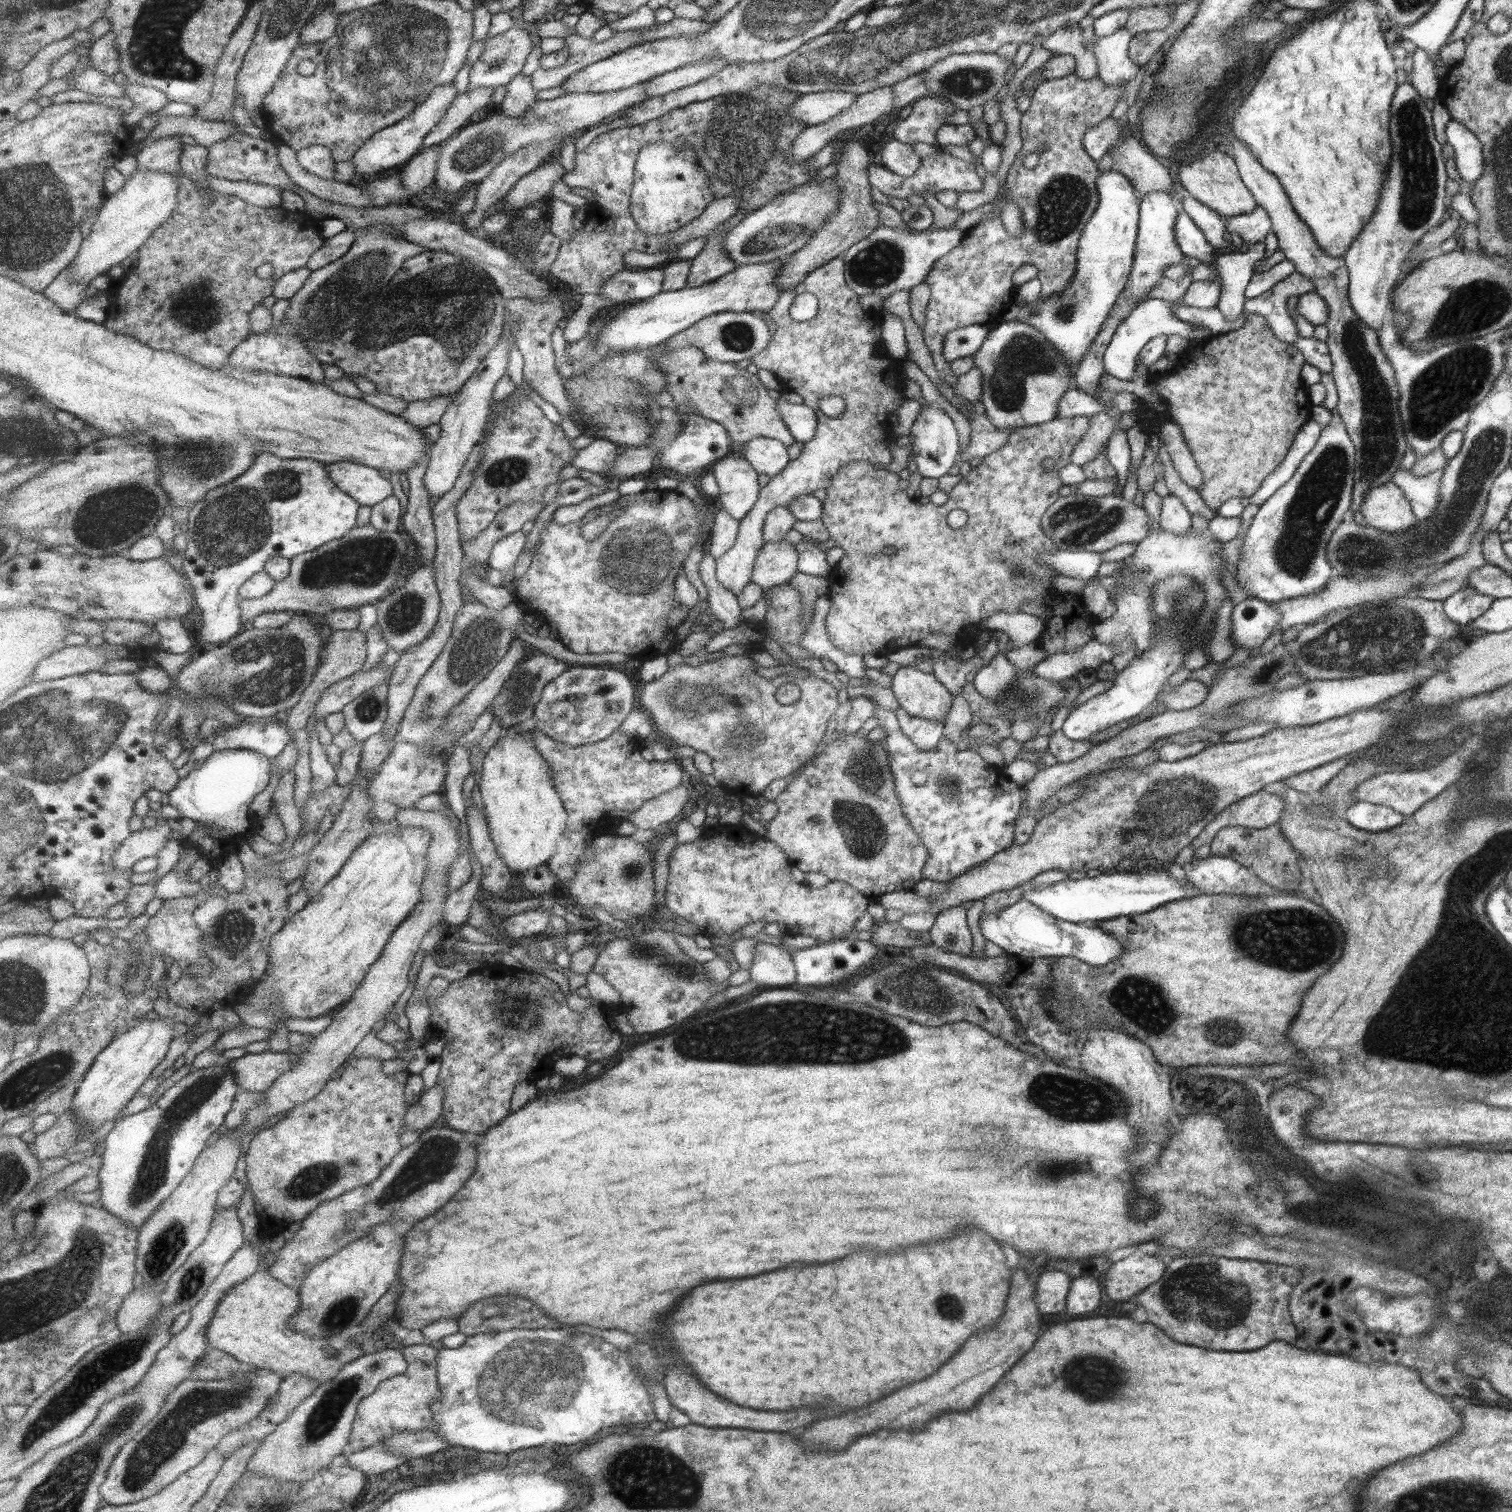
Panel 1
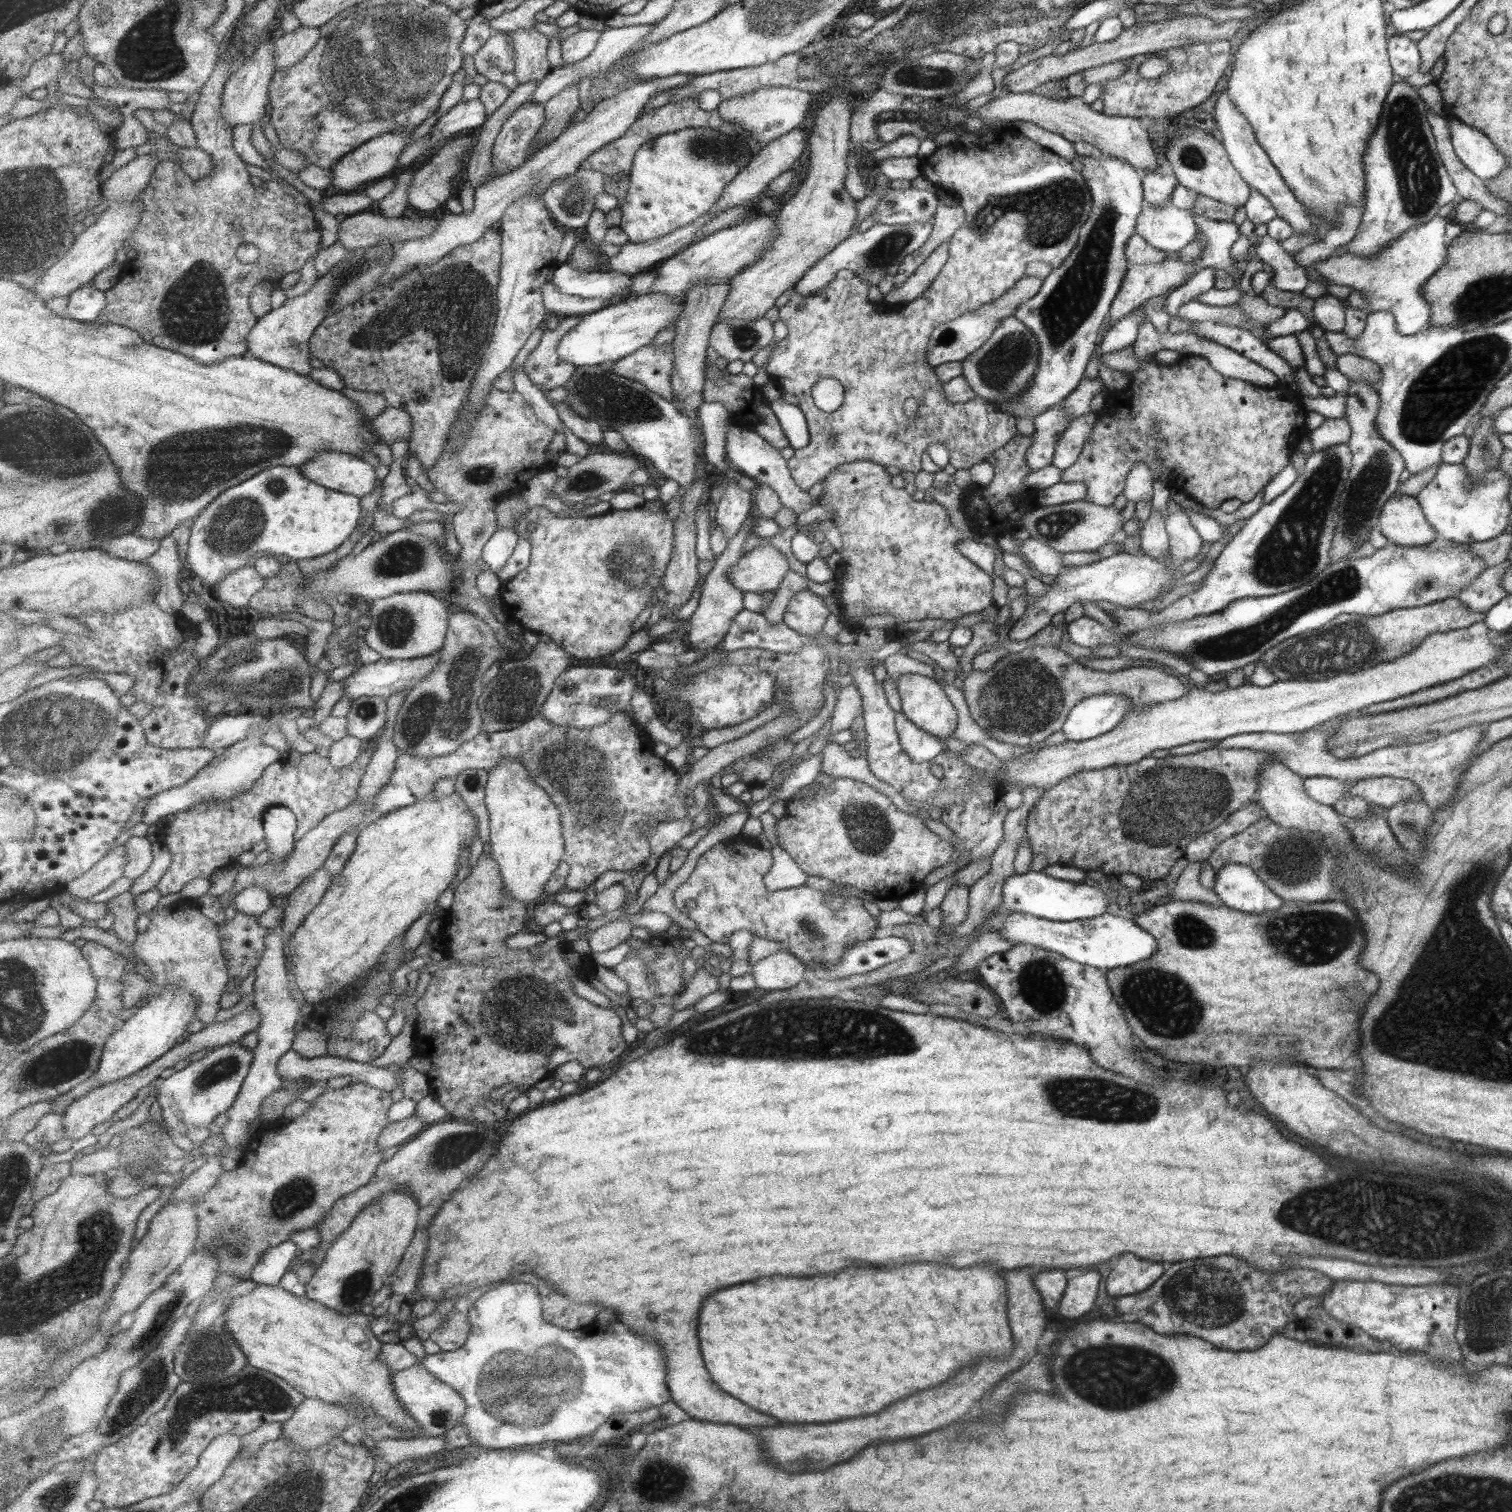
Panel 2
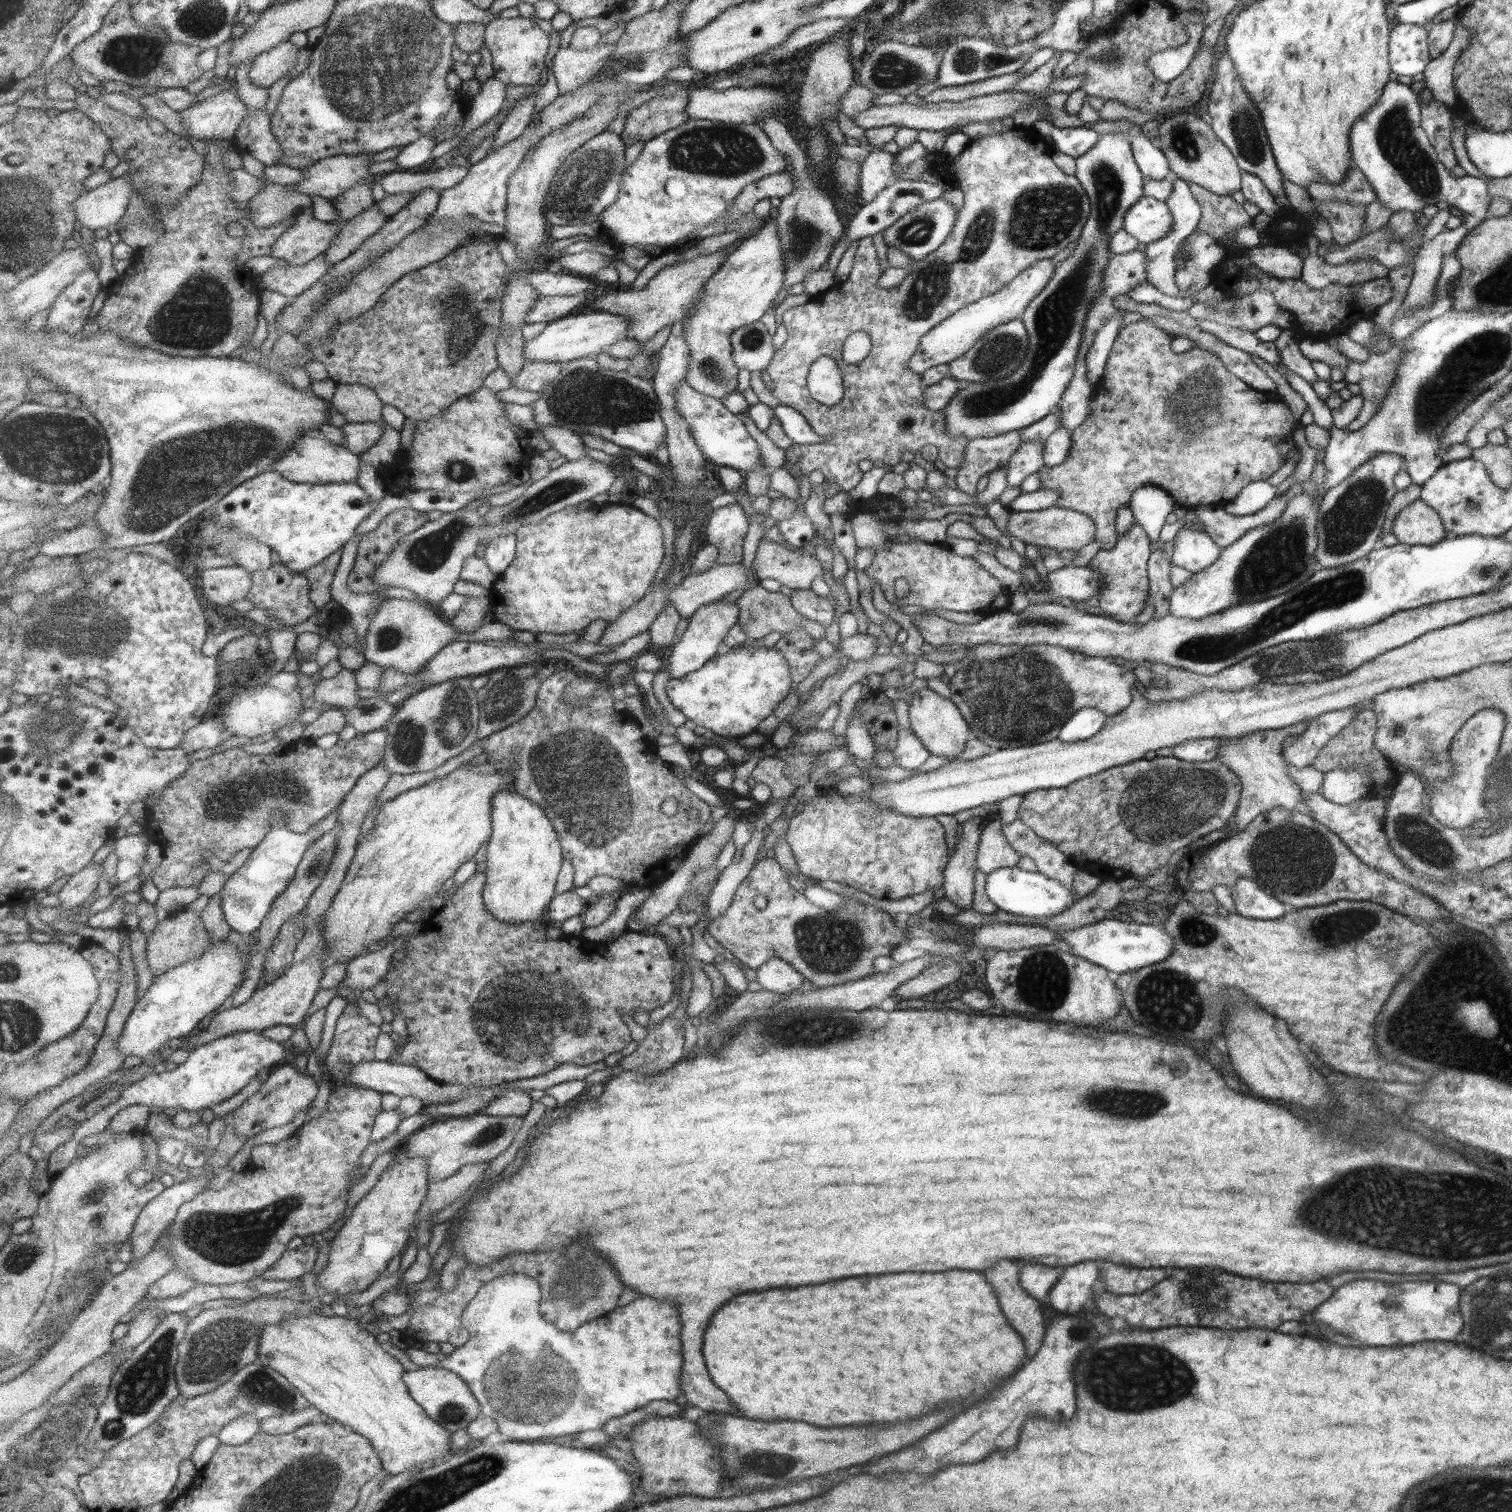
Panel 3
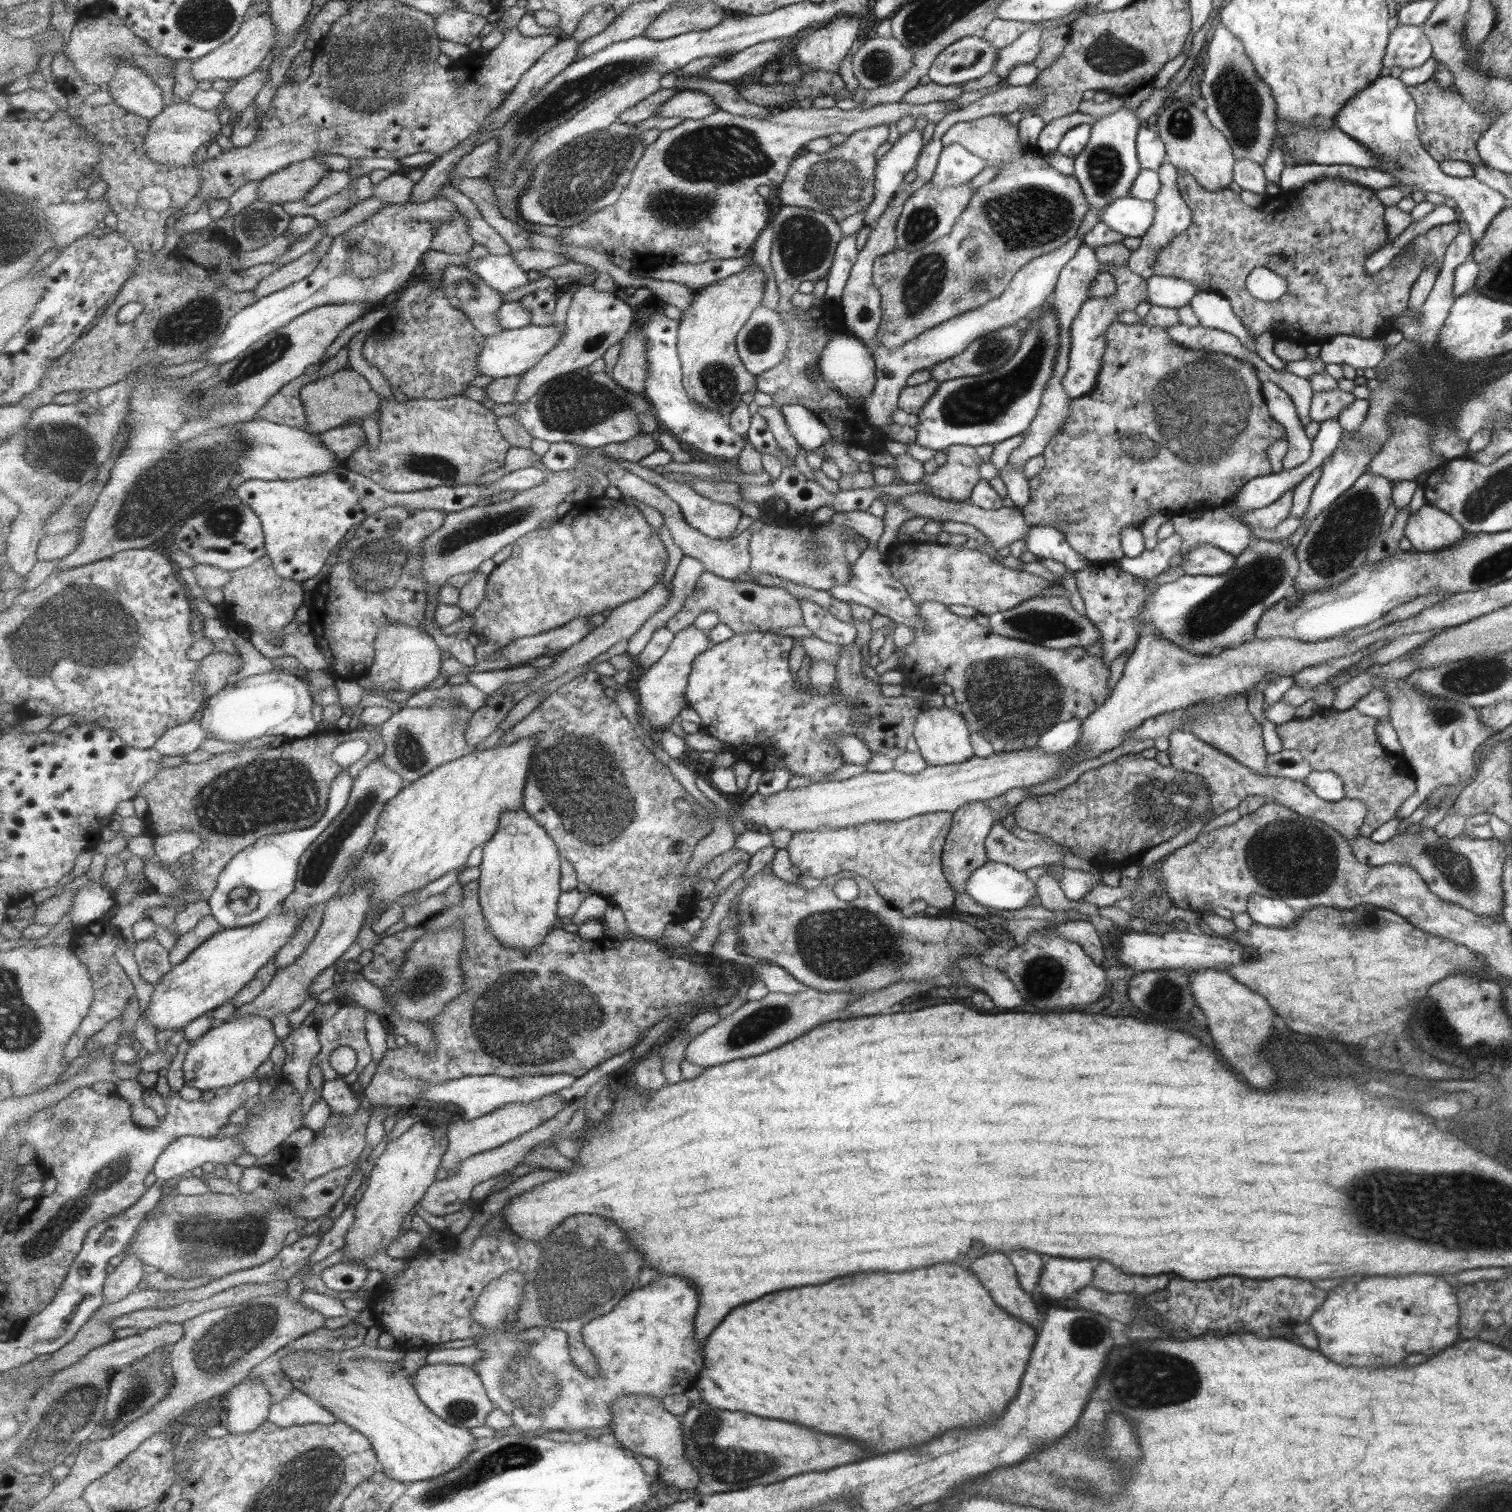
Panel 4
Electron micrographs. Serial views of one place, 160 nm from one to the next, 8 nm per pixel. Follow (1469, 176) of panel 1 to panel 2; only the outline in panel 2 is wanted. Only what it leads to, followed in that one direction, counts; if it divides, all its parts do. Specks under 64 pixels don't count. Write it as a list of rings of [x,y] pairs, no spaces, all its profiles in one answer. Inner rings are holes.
[[[1453,116],[1448,117],[1448,131],[1454,156],[1477,178],[1487,182],[1503,168],[1504,156],[1482,132]]]

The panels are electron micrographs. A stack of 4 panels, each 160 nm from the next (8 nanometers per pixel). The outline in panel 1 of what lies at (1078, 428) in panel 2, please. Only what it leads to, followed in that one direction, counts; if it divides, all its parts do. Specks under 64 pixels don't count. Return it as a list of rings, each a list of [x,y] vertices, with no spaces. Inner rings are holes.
[[[1105,413],[1089,418],[1089,429],[1081,437],[1081,441],[1075,445],[1069,462],[1083,467],[1083,465],[1093,461],[1099,453],[1104,453],[1105,443],[1111,437],[1113,427],[1115,427],[1115,424]]]

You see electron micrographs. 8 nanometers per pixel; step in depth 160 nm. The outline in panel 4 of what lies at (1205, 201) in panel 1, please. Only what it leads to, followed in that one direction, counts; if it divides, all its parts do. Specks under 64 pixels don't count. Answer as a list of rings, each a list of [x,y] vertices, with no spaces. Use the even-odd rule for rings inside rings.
[[[1170,99],[1156,120],[1157,133],[1171,166],[1189,172],[1209,192],[1228,188],[1233,179],[1233,149],[1229,141],[1209,121],[1206,113],[1189,101]]]

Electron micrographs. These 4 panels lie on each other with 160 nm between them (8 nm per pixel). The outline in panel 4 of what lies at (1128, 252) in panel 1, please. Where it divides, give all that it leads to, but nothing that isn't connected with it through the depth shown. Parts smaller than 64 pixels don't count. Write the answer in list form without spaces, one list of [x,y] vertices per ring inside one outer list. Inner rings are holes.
[[[1120,108],[1118,111],[1115,111],[1114,113],[1109,113],[1108,115],[1103,116],[1099,120],[1096,120],[1093,124],[1091,124],[1091,130],[1090,130],[1090,137],[1088,138],[1087,144],[1085,145],[1085,148],[1079,152],[1077,156],[1073,157],[1073,173],[1072,176],[1076,177],[1078,179],[1078,183],[1081,185],[1082,192],[1085,194],[1086,201],[1089,202],[1091,205],[1091,208],[1093,210],[1097,210],[1096,214],[1098,215],[1100,212],[1111,203],[1111,201],[1115,201],[1115,199],[1123,199],[1126,196],[1128,196],[1129,191],[1131,190],[1131,185],[1133,184],[1133,181],[1135,178],[1137,178],[1137,173],[1141,169],[1141,165],[1139,164],[1138,158],[1135,158],[1135,134],[1138,134],[1137,126],[1140,126],[1140,124],[1137,124],[1137,120],[1135,120],[1135,114],[1133,114],[1133,111],[1130,110],[1130,108]],[[1051,304],[1026,324],[1018,351],[1001,368],[977,378],[961,377],[941,382],[936,394],[925,402],[917,415],[914,443],[942,451],[951,445],[995,445],[1027,431],[1038,415],[1042,394],[1054,374],[1059,335],[1060,326]]]

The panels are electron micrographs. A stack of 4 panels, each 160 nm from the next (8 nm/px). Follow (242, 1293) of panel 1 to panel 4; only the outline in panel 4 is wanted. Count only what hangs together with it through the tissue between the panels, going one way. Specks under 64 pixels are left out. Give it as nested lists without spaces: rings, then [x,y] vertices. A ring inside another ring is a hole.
[[[430,1348],[411,1349],[405,1352],[404,1360],[399,1364],[390,1364],[385,1361],[373,1360],[373,1358],[349,1358],[339,1362],[331,1360],[333,1355],[341,1355],[343,1349],[315,1349],[319,1358],[313,1366],[309,1366],[311,1349],[297,1349],[287,1353],[281,1360],[282,1370],[291,1378],[294,1388],[306,1393],[311,1399],[322,1404],[330,1410],[335,1418],[361,1432],[374,1445],[378,1459],[382,1463],[382,1469],[387,1476],[410,1484],[418,1480],[435,1478],[440,1474],[451,1472],[457,1468],[470,1455],[471,1444],[477,1438],[471,1435],[470,1428],[461,1428],[449,1424],[436,1414],[421,1400],[413,1379],[416,1373],[425,1367]]]

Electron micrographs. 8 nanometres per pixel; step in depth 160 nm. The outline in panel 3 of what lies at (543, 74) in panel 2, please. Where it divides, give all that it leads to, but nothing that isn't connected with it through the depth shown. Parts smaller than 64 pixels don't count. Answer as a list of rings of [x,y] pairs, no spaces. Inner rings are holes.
[[[519,14],[514,18],[497,17],[486,25],[486,48],[492,53],[494,77],[506,86],[510,84],[536,86],[547,68],[547,54],[551,48],[551,32],[543,32],[532,19]]]

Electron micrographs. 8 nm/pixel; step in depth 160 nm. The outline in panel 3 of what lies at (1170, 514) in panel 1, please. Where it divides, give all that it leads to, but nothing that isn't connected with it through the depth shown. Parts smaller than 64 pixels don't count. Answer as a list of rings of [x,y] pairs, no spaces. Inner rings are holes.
[[[1180,528],[1173,538],[1173,554],[1170,556],[1170,562],[1194,573],[1209,567],[1220,552],[1219,546],[1215,545],[1205,533]]]

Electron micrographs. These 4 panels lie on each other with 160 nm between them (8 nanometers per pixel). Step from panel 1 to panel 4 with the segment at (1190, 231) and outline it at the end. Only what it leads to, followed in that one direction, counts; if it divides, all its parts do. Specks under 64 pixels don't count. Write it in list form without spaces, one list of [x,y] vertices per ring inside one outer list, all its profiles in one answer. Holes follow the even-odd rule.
[[[1132,196],[1111,201],[1099,214],[1110,229],[1127,238],[1141,238],[1151,226],[1155,206],[1153,201],[1135,200]]]

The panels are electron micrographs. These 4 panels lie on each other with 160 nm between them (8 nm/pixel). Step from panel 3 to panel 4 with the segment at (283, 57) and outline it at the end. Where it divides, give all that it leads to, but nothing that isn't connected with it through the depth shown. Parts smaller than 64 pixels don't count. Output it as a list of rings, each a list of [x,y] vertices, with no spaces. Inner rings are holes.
[[[253,72],[250,76],[240,79],[231,90],[225,94],[225,103],[227,110],[233,112],[240,112],[237,114],[235,121],[231,124],[235,126],[240,119],[242,112],[257,98],[257,94],[263,90],[265,82],[269,82],[271,74],[269,72]]]

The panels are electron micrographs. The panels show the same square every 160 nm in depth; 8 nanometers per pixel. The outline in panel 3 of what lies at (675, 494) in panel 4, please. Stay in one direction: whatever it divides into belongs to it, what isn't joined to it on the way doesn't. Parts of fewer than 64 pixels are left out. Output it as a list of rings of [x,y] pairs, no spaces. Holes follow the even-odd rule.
[[[739,502],[713,510],[706,530],[706,540],[708,544],[715,544],[719,548],[717,565],[732,565],[743,560],[750,523],[751,518]]]

